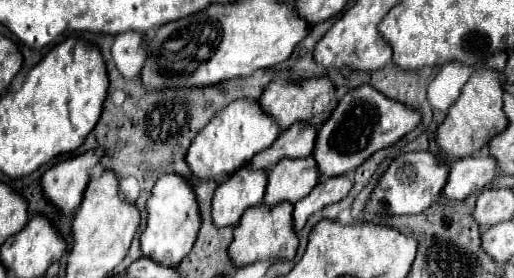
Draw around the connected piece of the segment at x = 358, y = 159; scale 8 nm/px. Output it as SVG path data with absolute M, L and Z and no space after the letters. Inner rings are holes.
M357 87L347 91L337 109L331 113L327 123L317 131L313 159L317 161L319 175L323 177L339 177L355 171L365 159L369 159L375 151L385 149L397 143L403 135L417 127L421 115L403 103L395 103L385 95L379 95L373 87Z

